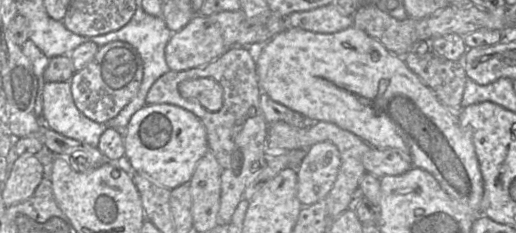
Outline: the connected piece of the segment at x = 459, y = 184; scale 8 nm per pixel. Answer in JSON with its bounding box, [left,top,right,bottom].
[256,27,484,215]

